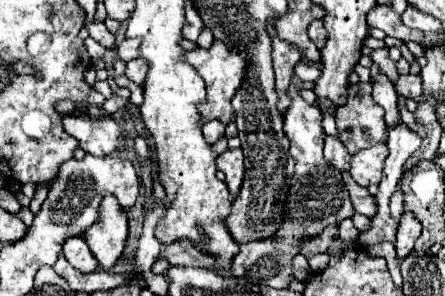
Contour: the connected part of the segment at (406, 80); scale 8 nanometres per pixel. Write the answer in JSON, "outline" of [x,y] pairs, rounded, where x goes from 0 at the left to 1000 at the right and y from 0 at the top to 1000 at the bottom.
{"outline":[[[924,250],[897,257],[888,270],[888,297],[910,331],[942,331],[942,318],[946,318],[946,264],[942,257],[924,257]]]}

